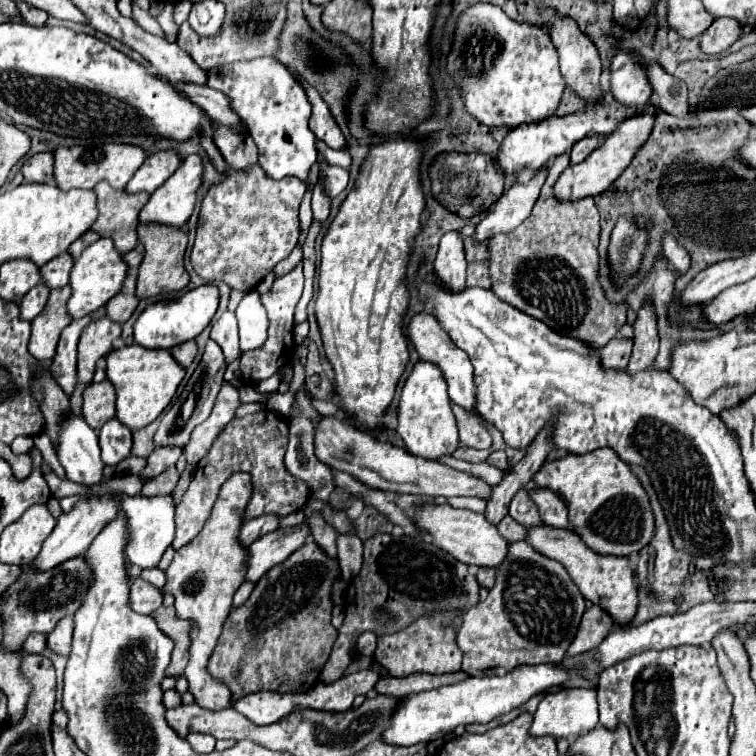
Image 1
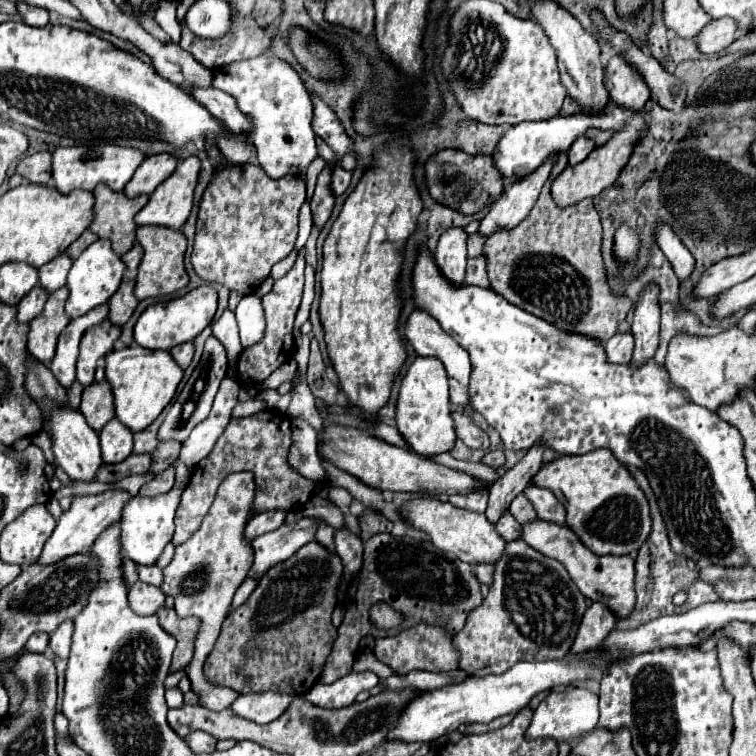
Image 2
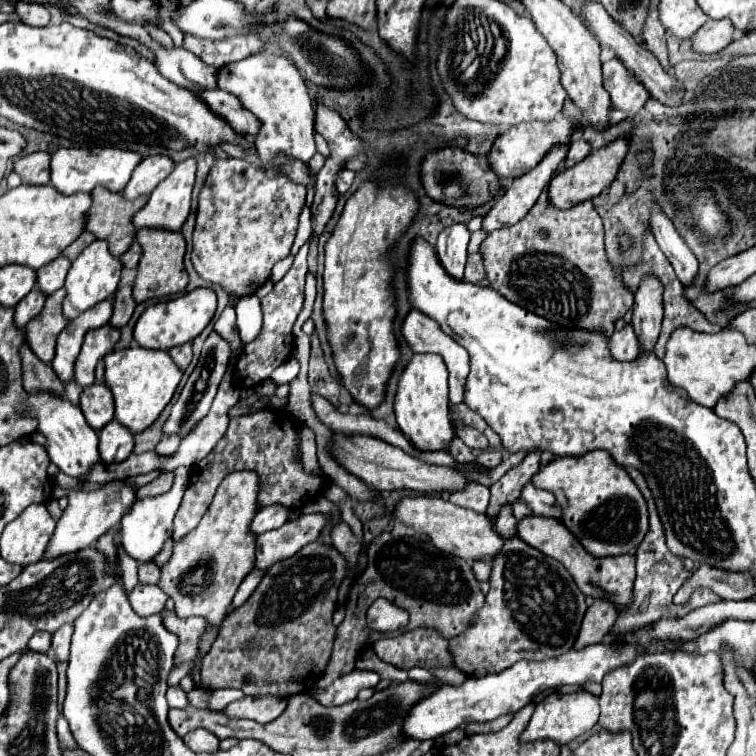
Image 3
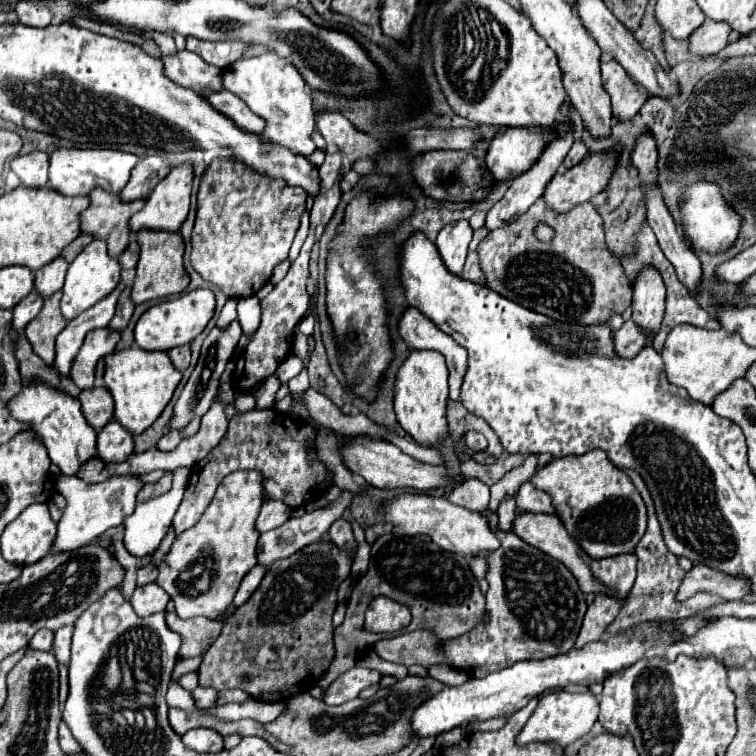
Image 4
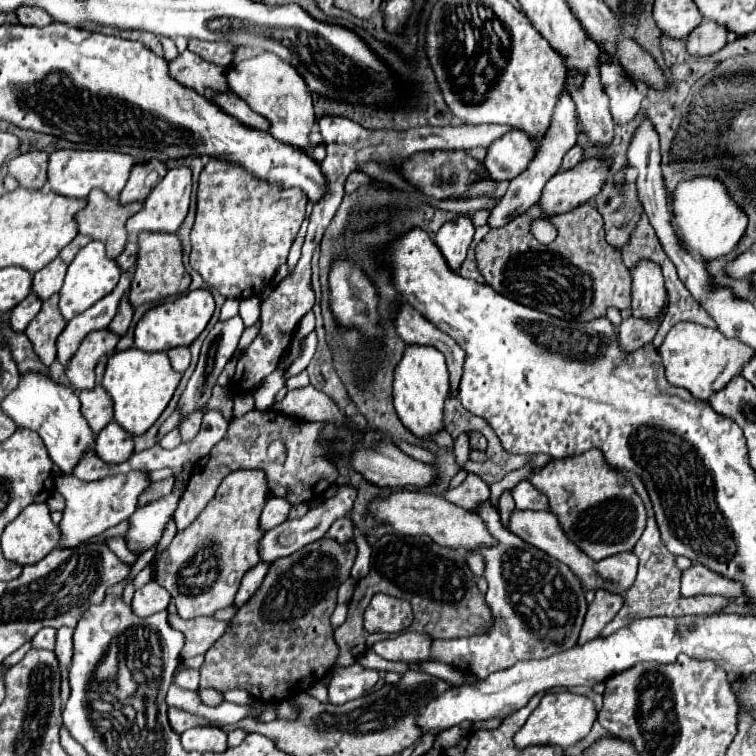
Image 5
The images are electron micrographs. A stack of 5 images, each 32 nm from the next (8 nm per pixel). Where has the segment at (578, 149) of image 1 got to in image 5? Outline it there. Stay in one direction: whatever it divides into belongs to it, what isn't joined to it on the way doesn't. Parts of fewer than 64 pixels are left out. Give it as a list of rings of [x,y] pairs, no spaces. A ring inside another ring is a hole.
[[[576,144],[576,146],[572,146],[572,148],[566,152],[566,156],[564,156],[564,160],[562,160],[562,170],[574,168],[580,160],[582,160],[582,148]]]

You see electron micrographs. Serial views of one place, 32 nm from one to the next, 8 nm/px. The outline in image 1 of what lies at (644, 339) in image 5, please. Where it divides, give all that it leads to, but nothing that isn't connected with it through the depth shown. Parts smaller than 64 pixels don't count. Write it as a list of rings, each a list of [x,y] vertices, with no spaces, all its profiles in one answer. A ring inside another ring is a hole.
[[[612,338],[602,348],[602,362],[606,368],[626,368],[632,354],[632,338]]]

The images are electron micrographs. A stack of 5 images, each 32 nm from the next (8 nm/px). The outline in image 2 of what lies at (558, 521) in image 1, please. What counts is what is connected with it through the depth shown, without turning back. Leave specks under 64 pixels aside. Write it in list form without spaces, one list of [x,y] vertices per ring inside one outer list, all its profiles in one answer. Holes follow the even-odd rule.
[[[530,484],[524,490],[524,496],[532,502],[536,514],[548,522],[558,522],[564,526],[564,506],[556,500],[556,496],[544,488],[536,488]]]

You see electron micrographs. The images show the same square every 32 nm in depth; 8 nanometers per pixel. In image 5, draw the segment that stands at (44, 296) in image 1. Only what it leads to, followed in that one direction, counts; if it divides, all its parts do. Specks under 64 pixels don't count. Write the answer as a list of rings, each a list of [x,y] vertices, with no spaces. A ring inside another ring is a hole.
[[[30,292],[12,312],[10,312],[10,328],[14,332],[24,332],[26,326],[32,322],[32,318],[40,312],[42,302],[38,300],[38,296],[34,292]]]

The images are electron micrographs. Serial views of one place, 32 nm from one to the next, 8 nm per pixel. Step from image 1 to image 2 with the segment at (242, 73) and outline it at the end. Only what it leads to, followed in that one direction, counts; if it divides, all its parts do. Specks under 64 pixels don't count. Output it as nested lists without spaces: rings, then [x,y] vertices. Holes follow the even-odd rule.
[[[260,54],[256,58],[232,62],[214,70],[214,88],[232,94],[238,108],[248,114],[256,126],[252,140],[258,152],[258,162],[270,178],[282,178],[292,172],[306,172],[314,160],[316,142],[312,132],[312,100],[300,74],[274,54]]]

